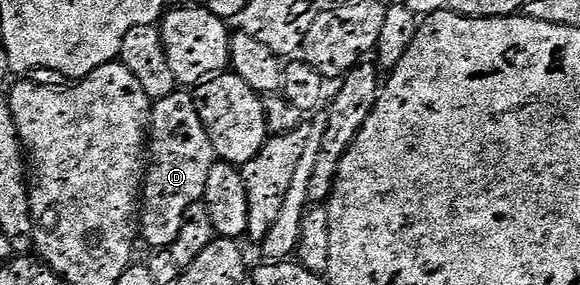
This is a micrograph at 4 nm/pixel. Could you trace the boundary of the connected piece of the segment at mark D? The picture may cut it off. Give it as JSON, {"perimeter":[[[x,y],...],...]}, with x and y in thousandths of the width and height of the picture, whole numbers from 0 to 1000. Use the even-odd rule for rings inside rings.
{"perimeter":[[[324,319],[297,323],[262,368],[260,474],[253,491],[255,575],[247,635],[247,712],[240,730],[247,761],[240,828],[259,856],[259,874],[297,874],[302,835],[309,835],[322,737],[353,698],[357,625],[371,572],[371,516],[357,456],[347,463],[348,442],[338,358]],[[326,449],[340,449],[340,463],[326,463]]]}

